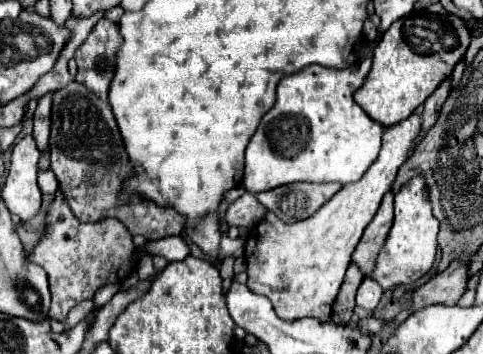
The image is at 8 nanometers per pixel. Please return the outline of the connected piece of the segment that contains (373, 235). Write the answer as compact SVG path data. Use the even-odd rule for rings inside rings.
M388 191L382 199L382 205L380 205L376 217L366 227L366 231L352 255L352 261L358 261L358 267L362 269L364 275L370 275L370 271L374 269L374 259L392 227L392 209L394 209L394 193Z

